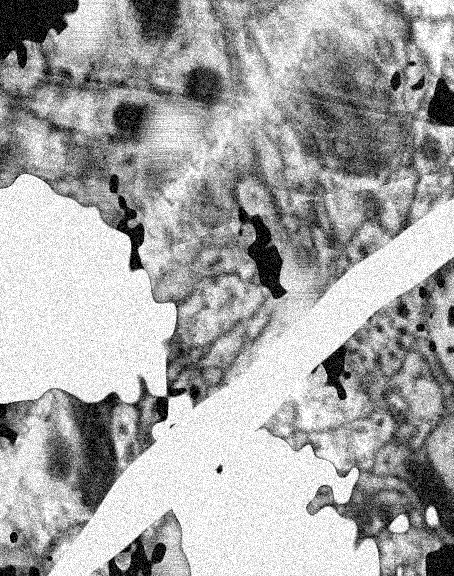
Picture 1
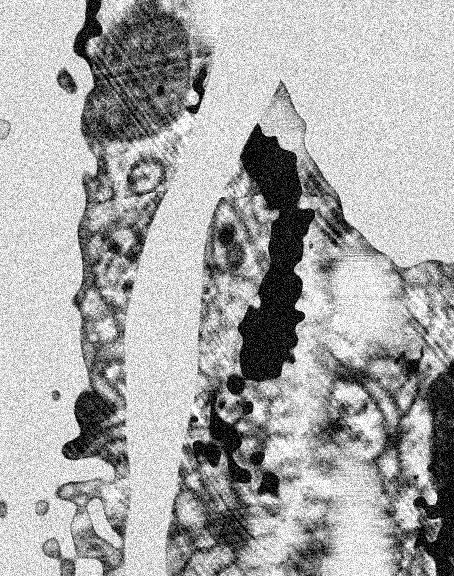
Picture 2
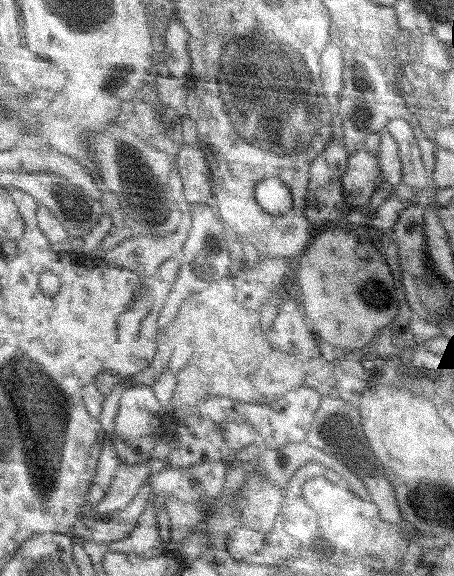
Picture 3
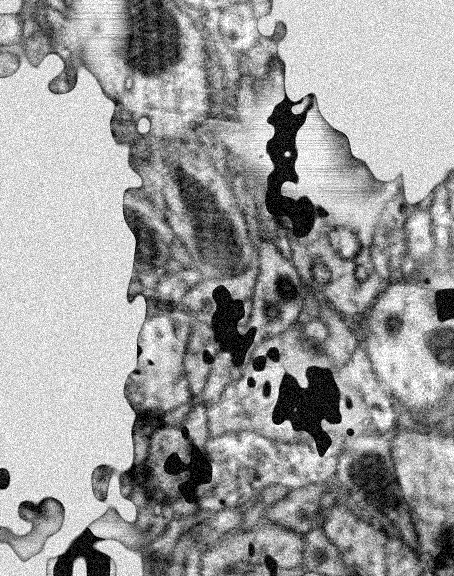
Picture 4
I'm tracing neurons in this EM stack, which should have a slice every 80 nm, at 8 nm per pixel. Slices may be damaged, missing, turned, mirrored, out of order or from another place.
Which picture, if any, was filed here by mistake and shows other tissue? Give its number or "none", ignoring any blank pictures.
none

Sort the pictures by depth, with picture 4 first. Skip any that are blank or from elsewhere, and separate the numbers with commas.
4, 3, 2, 1

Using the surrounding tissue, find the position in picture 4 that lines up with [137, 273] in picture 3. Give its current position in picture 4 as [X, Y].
[206, 317]

